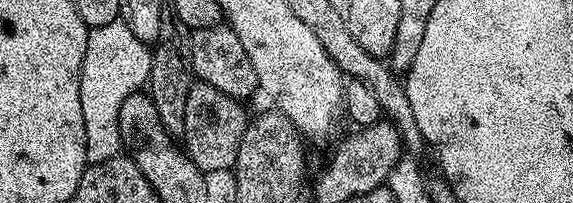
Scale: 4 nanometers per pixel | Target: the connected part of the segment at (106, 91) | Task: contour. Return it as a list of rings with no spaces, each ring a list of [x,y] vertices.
[[[120,18],[110,25],[91,28],[86,37],[85,56],[80,70],[82,125],[86,125],[86,157],[89,164],[101,163],[121,154],[118,113],[126,97],[137,94],[147,84],[152,52],[149,44],[138,41]]]

